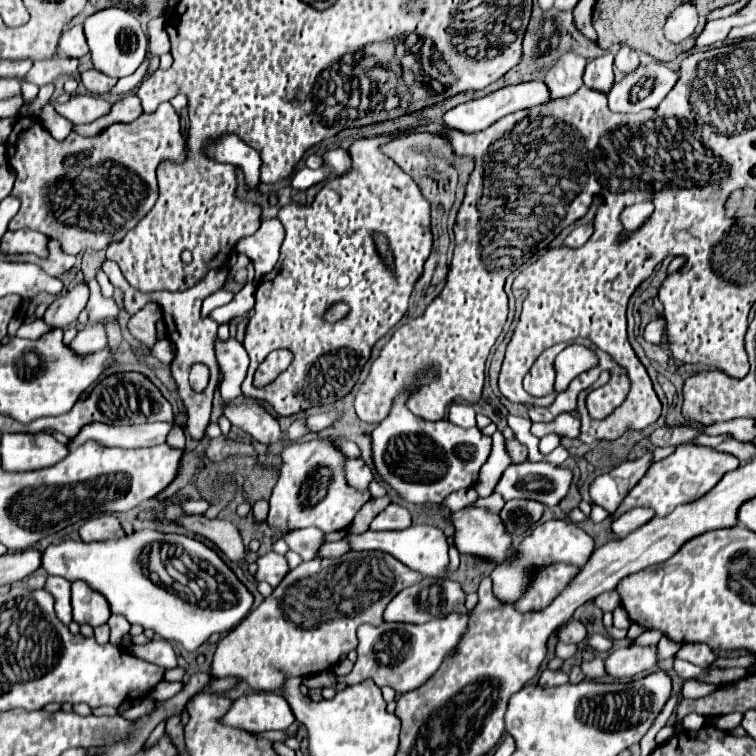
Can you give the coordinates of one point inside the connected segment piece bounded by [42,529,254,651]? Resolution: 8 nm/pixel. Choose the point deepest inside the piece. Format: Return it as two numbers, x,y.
113,569

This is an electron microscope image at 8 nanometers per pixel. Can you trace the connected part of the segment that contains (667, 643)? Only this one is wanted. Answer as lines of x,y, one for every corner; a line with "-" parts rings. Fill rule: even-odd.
662,637
662,639
660,639
660,643
658,643
658,655
660,655
660,659
674,657
678,649
680,649
680,645
676,645
674,641
670,641
668,637

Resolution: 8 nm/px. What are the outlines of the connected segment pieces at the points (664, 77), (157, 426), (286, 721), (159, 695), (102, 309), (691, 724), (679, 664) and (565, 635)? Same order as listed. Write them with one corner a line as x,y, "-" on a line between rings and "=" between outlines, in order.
664,63
640,65
636,73
626,75
612,85
608,93
608,105
614,113
640,113
656,107
678,81
678,73
670,71
=
88,423
68,443
70,451
86,441
98,441
110,447
152,447
166,441
172,423
144,423
144,425
106,425
=
248,693
232,701
230,709
220,717
220,723
260,733
270,729
286,731
294,719
288,701
280,693
=
162,681
162,683
158,683
158,685
152,689
150,697
158,699
158,701
166,701
166,699
174,697
178,691
182,691
182,687
184,687
182,681
174,681
174,683
170,683
170,681
=
96,279
87,283
90,290
90,297
86,305
90,324
99,323
104,318
116,318
119,314
119,308
112,299
105,299
101,294
100,286
=
690,713
686,717
682,717
678,723
684,727
684,729
700,729
700,725
704,725
704,717
702,715
696,715
696,713
=
680,659
674,661
674,669
676,669
676,673
678,673
680,677
684,677
684,679
688,679
688,677
706,677
706,675
708,675
708,669
694,667
692,663
680,661
=
572,619
572,621
566,623
564,627
560,627
558,637
560,637
560,641
564,641
564,643
582,643
582,641
586,641
586,637
588,637
588,629
586,629
586,625
584,625
582,621

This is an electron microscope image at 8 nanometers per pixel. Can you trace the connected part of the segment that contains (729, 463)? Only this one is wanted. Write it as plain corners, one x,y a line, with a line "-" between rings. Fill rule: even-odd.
680,443
676,445
674,453
654,461
650,465
650,469
644,473
644,477
636,483
636,487
624,497
624,501
620,503
620,507
610,515
610,519
618,519
620,515
624,515
626,511
634,509
634,507
650,507
656,511
656,515
664,517
670,511
674,511
678,505
682,503
692,503
696,499
700,499
702,495
706,495
712,487
716,487
716,483
732,469
736,469
740,465
740,459
730,455
730,453
722,453
716,451
712,447
704,447
704,445
696,445
696,443

